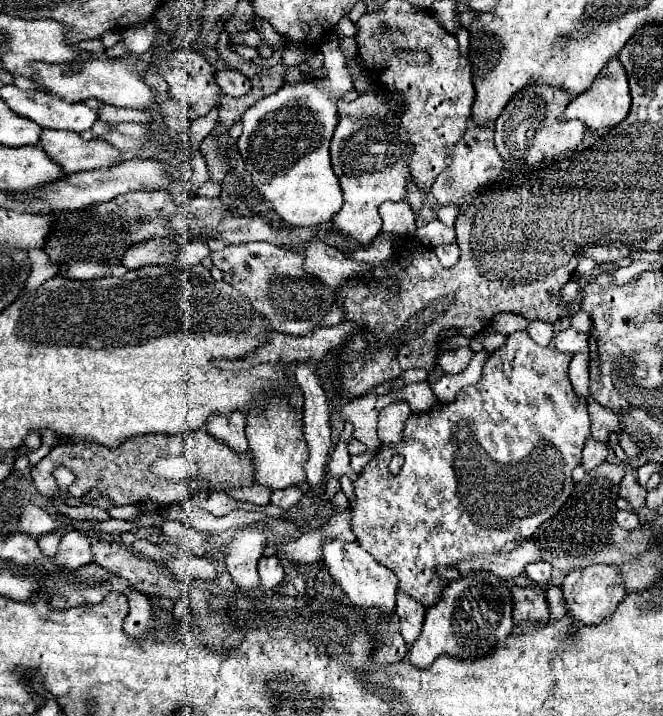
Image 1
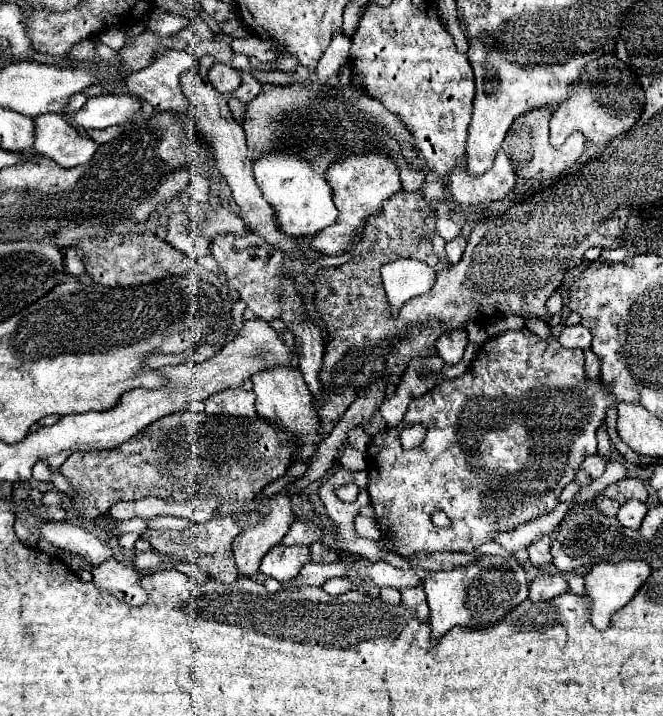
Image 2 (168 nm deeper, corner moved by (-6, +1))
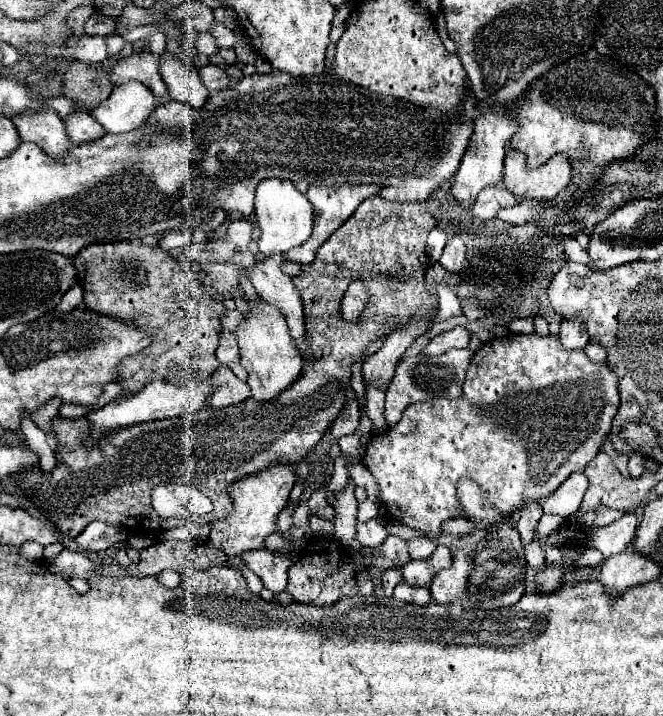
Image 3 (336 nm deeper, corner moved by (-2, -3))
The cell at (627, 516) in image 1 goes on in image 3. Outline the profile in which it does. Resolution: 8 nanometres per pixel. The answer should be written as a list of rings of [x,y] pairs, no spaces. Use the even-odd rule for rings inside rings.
[[[624,514],[620,520],[604,526],[604,528],[590,528],[586,530],[586,546],[598,548],[604,558],[610,558],[612,554],[622,552],[636,534],[636,514]]]

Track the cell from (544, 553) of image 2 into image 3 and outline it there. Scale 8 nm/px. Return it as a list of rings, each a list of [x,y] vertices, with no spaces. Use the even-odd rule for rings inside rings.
[[[528,502],[520,510],[520,520],[518,520],[518,532],[522,536],[522,546],[528,546],[534,540],[534,528],[542,516],[542,506],[538,502]]]

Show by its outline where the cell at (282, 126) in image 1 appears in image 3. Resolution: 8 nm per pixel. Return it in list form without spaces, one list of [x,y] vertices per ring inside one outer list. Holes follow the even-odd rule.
[[[278,178],[262,180],[260,186],[256,188],[254,216],[256,216],[256,224],[260,228],[258,250],[264,256],[276,254],[276,252],[288,252],[290,248],[304,244],[312,234],[312,222],[314,222],[312,204],[306,198],[306,194],[302,194],[294,188],[294,184],[290,180],[278,180]],[[280,184],[286,184],[288,190],[282,190]],[[290,188],[292,188],[292,194],[290,194]]]

